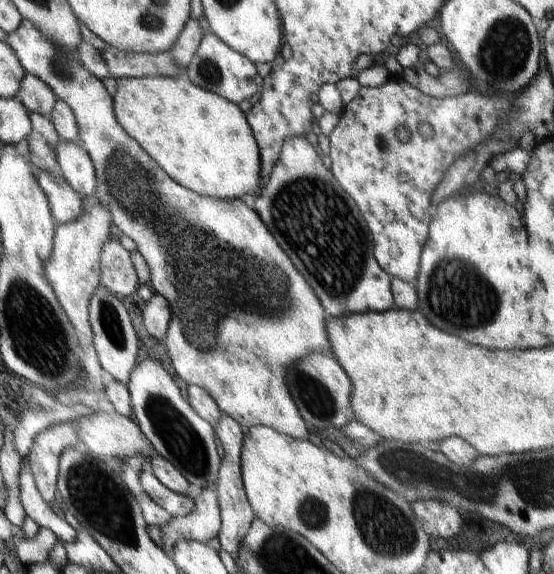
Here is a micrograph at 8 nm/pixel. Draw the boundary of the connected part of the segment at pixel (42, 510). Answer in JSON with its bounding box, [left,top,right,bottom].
[19,458,69,528]

